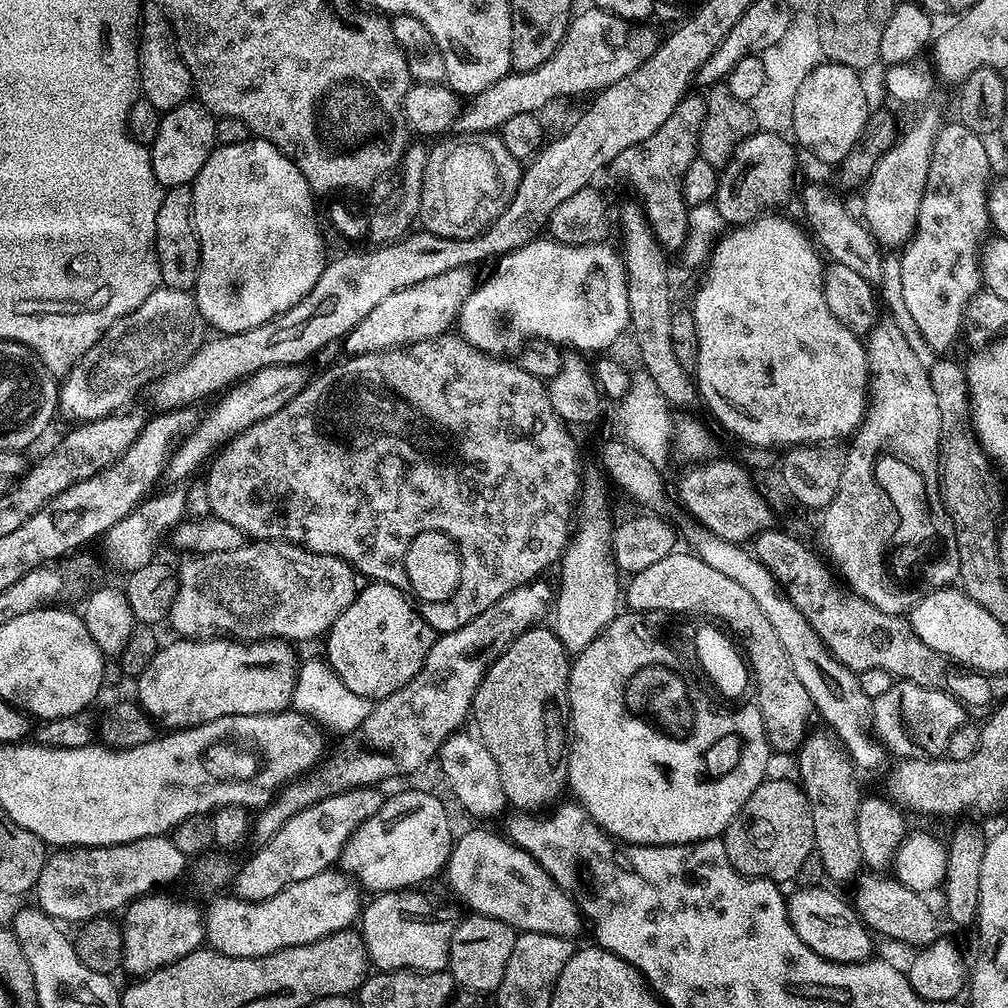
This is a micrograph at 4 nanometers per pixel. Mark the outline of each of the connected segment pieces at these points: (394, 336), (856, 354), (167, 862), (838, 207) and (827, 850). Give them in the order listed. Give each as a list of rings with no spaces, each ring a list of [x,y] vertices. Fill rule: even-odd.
[[[471,267],[446,270],[446,274],[426,278],[426,282],[418,282],[414,286],[390,294],[390,298],[382,298],[382,302],[378,302],[378,306],[374,306],[374,310],[370,310],[366,318],[362,318],[359,326],[348,333],[346,345],[348,344],[349,353],[352,356],[361,356],[367,352],[385,352],[388,348],[402,348],[405,344],[432,340],[435,336],[445,335],[451,329],[448,327],[451,324],[453,327],[459,321],[460,311],[478,285],[478,278],[472,272],[475,271]]]
[[[761,214],[755,220],[751,220],[749,224],[742,224],[733,227],[726,235],[723,235],[719,242],[711,251],[710,263],[707,265],[708,278],[704,282],[704,286],[697,292],[696,301],[690,305],[690,311],[694,318],[694,326],[698,326],[698,358],[696,359],[696,371],[694,379],[698,389],[698,396],[701,401],[705,400],[708,403],[710,411],[716,415],[716,420],[728,432],[733,432],[740,440],[745,440],[745,445],[755,446],[757,448],[766,448],[769,450],[783,449],[785,446],[816,446],[821,442],[836,442],[832,440],[840,440],[851,437],[856,429],[860,427],[860,423],[864,421],[864,414],[868,407],[868,349],[865,341],[861,339],[857,333],[851,332],[846,326],[842,326],[842,322],[838,322],[838,318],[834,318],[834,314],[830,314],[830,306],[826,306],[826,298],[824,297],[824,270],[826,267],[825,261],[822,259],[821,253],[814,247],[813,241],[810,239],[809,233],[799,228],[792,220],[787,220],[784,216],[776,216],[780,214]]]
[[[147,836],[110,847],[75,847],[57,849],[45,859],[32,896],[35,905],[58,922],[85,923],[98,916],[125,909],[134,900],[149,895],[156,887],[174,881],[188,864],[171,837]]]
[[[810,186],[804,192],[804,214],[810,224],[809,229],[815,236],[823,253],[833,263],[847,266],[873,288],[879,287],[884,276],[881,247],[876,243],[867,225],[856,219],[844,208],[843,204],[818,186]]]
[[[812,734],[800,745],[798,774],[804,778],[802,787],[812,809],[814,848],[822,854],[827,879],[833,880],[831,883],[836,885],[844,884],[847,880],[855,881],[861,875],[860,868],[865,867],[862,846],[858,843],[858,806],[862,791],[856,785],[858,772],[848,753],[834,742],[831,735],[828,736]]]

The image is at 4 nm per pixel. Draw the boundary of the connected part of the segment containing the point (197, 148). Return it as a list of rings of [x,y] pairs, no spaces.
[[[189,102],[174,106],[174,110],[163,113],[158,126],[158,138],[150,146],[154,178],[158,178],[161,188],[182,188],[191,185],[196,175],[206,166],[206,158],[218,147],[214,126],[217,117],[206,111],[199,102]]]

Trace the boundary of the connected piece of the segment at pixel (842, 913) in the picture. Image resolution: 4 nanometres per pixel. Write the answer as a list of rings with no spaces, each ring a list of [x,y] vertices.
[[[800,886],[793,896],[787,897],[790,926],[796,931],[798,938],[802,938],[802,942],[806,942],[806,946],[814,950],[814,954],[839,964],[861,964],[873,955],[873,937],[855,907],[848,900],[846,902],[842,897],[835,896],[831,887],[826,887],[828,886]]]

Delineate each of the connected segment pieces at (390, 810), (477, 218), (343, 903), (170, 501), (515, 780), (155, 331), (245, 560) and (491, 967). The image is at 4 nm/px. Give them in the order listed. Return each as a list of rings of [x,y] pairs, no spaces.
[[[400,792],[397,796],[389,795],[383,806],[374,814],[374,818],[366,818],[362,826],[344,844],[340,854],[339,867],[361,889],[369,888],[369,893],[399,892],[412,890],[423,880],[436,876],[445,871],[448,855],[452,852],[454,832],[448,829],[448,816],[444,813],[444,804],[432,792]]]
[[[465,132],[449,135],[431,145],[424,177],[420,183],[420,215],[423,231],[450,240],[470,240],[480,236],[502,214],[502,210],[515,198],[522,171],[521,161],[515,160],[500,141],[499,135],[491,132]]]
[[[334,870],[314,874],[314,878],[306,878],[302,882],[294,882],[286,886],[274,898],[269,900],[242,900],[235,895],[228,894],[223,898],[216,898],[206,908],[204,916],[204,934],[206,944],[213,952],[220,952],[230,958],[258,958],[266,954],[274,954],[290,946],[302,946],[314,942],[318,938],[326,938],[335,932],[351,929],[357,923],[362,912],[362,899],[360,900],[357,887],[341,873]]]
[[[172,486],[165,496],[154,494],[141,500],[139,506],[130,515],[122,518],[122,522],[114,522],[114,526],[110,526],[110,530],[104,533],[102,543],[104,543],[105,562],[121,574],[142,570],[142,566],[153,563],[152,554],[156,550],[156,542],[164,534],[166,536],[169,530],[175,529],[185,516],[183,487]]]
[[[551,627],[530,628],[513,640],[506,651],[489,666],[472,699],[470,716],[473,721],[476,719],[478,739],[486,746],[486,750],[490,750],[490,758],[494,758],[498,766],[498,778],[502,778],[502,790],[509,805],[513,809],[520,808],[516,810],[524,814],[536,814],[539,808],[547,804],[555,805],[561,799],[560,791],[566,788],[566,776],[562,769],[566,764],[569,667],[570,654]]]
[[[163,286],[158,287],[154,290],[154,294],[150,294],[150,298],[146,298],[146,302],[142,302],[142,306],[138,306],[138,310],[115,320],[104,331],[102,338],[98,338],[98,342],[94,342],[94,346],[68,372],[59,385],[59,411],[63,415],[65,412],[72,419],[72,422],[101,420],[103,416],[119,413],[121,410],[127,409],[124,407],[144,387],[147,389],[164,373],[186,363],[204,344],[205,339],[206,325],[204,319],[200,317],[195,295],[192,292],[183,292]]]
[[[285,540],[246,542],[238,550],[209,556],[193,555],[178,568],[178,590],[170,625],[180,638],[201,634],[227,634],[245,642],[275,638],[285,642],[323,637],[337,618],[354,602],[358,591],[358,573],[352,565],[326,554],[310,552]]]
[[[468,914],[456,925],[450,938],[447,971],[452,973],[453,981],[461,989],[492,994],[502,982],[502,974],[506,974],[506,962],[510,962],[510,954],[514,950],[517,931],[506,922],[498,922],[498,918]]]

